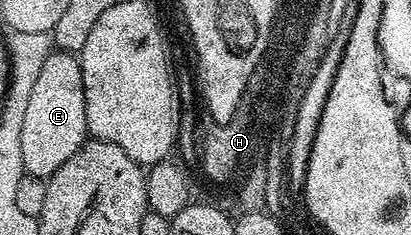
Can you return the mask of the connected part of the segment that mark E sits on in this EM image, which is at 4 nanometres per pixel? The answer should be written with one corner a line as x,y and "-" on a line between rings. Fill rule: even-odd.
51,50
48,61
44,61
44,69
40,69
40,77
36,85
32,85
32,97
28,100
28,109
24,112
24,126
20,129
20,157
24,157
24,172
35,179
47,180
82,148
87,142
86,102
84,101
84,85
82,84
81,62
71,52

